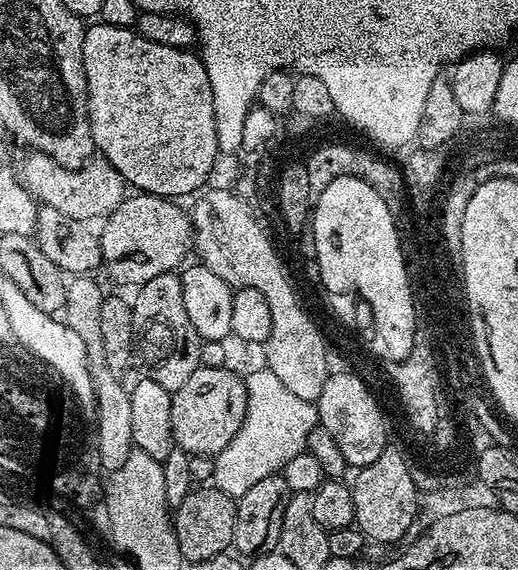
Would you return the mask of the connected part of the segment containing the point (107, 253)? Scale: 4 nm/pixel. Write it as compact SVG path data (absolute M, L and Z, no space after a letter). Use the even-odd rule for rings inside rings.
M132 193L103 220L104 228L98 231L99 262L114 282L139 285L150 277L175 272L185 262L184 254L189 254L193 246L194 232L189 212L176 203L162 195Z

